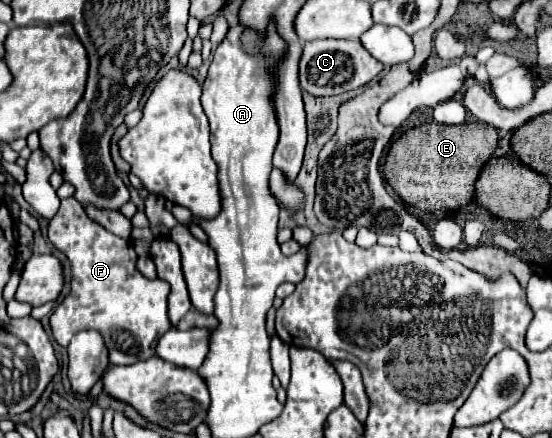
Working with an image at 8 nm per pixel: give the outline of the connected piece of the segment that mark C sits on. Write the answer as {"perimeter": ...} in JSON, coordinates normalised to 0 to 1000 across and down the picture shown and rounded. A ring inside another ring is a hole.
{"perimeter":[[[565,91],[551,100],[543,132],[543,196],[565,219],[605,219],[670,187],[696,151],[674,132],[652,91]]]}

